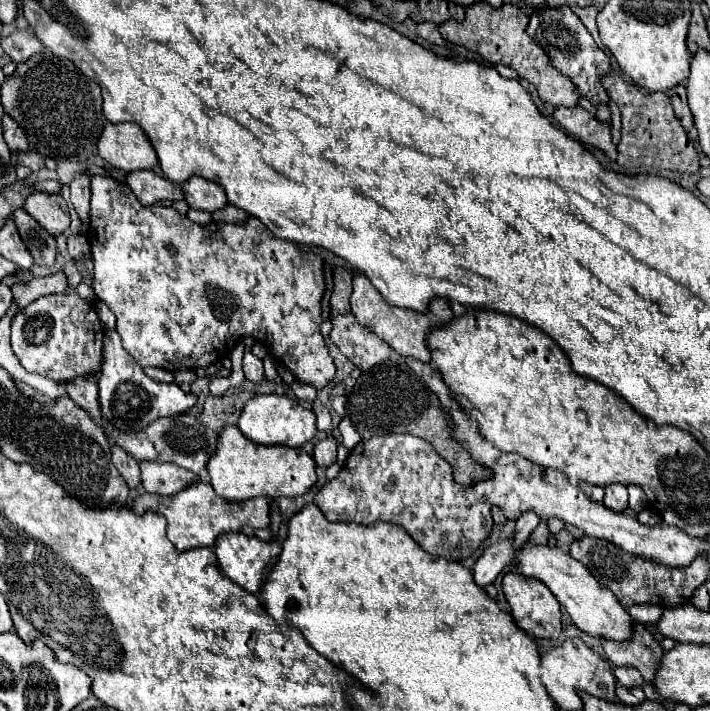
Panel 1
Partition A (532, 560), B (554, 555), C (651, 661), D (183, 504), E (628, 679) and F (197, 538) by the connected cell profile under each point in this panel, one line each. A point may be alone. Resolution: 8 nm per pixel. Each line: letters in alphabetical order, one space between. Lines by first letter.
A B
C
D F
E

